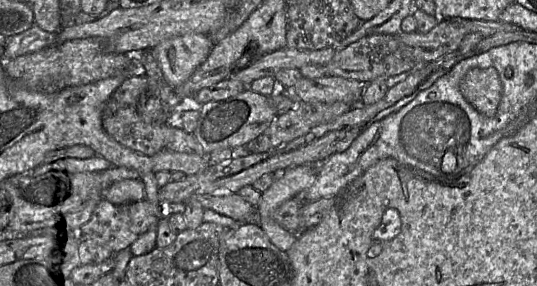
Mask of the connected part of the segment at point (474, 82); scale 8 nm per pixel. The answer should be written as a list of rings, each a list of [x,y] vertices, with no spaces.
[[[472,68],[461,80],[459,89],[476,110],[491,115],[496,110],[502,86],[495,68]]]

